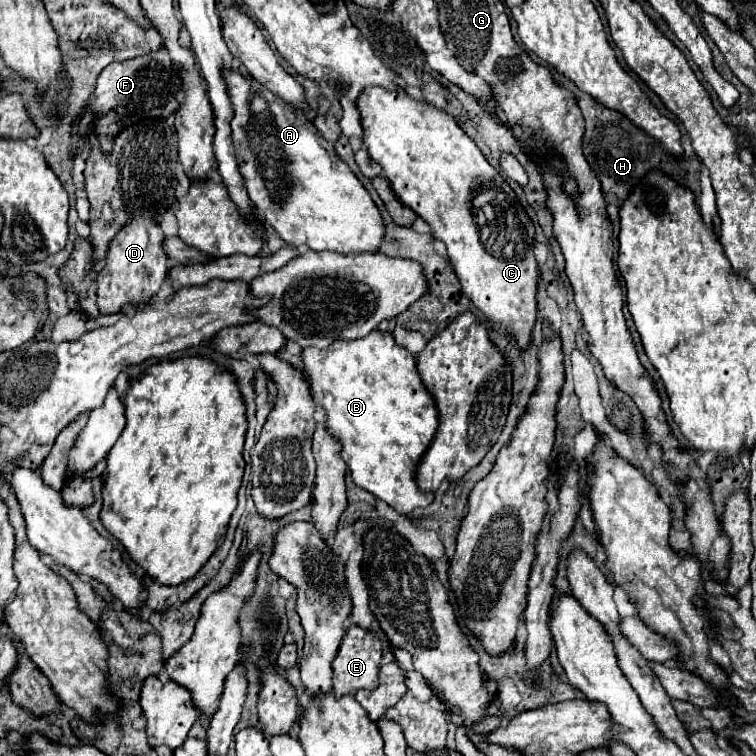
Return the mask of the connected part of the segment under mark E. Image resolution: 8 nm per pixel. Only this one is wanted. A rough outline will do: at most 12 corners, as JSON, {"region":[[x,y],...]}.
{"region":[[351,625],[333,661],[333,695],[377,687],[383,645]]}

